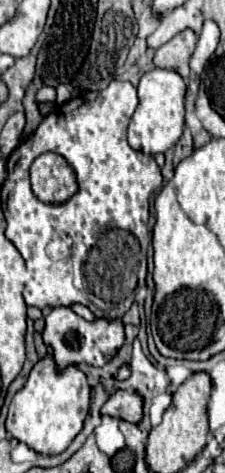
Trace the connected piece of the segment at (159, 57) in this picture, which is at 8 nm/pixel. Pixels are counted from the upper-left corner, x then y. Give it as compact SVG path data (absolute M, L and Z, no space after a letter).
M184 29L182 33L178 33L174 39L170 39L168 43L164 43L162 47L156 49L154 55L154 65L162 67L162 69L172 69L176 73L180 73L184 77L184 81L188 79L188 59L194 53L196 47L196 35L192 29Z

